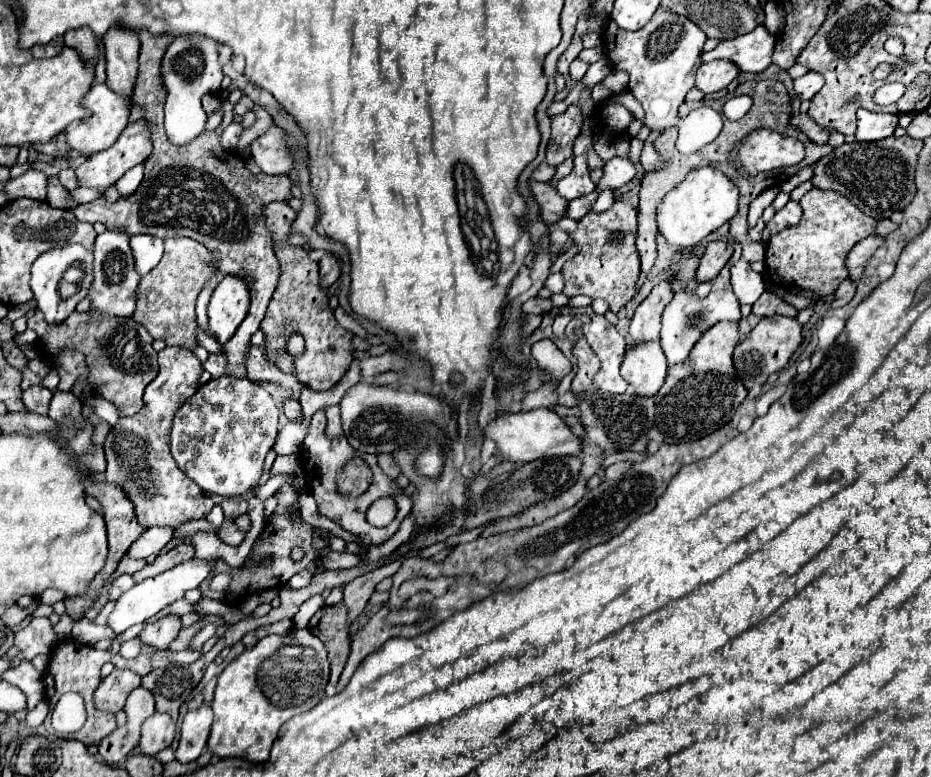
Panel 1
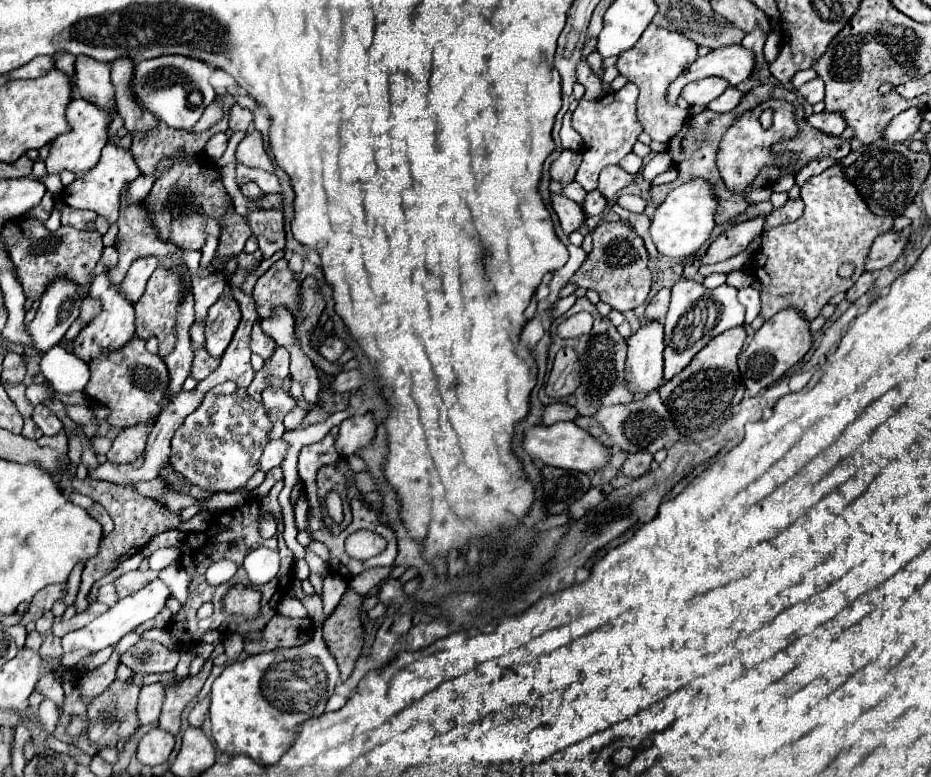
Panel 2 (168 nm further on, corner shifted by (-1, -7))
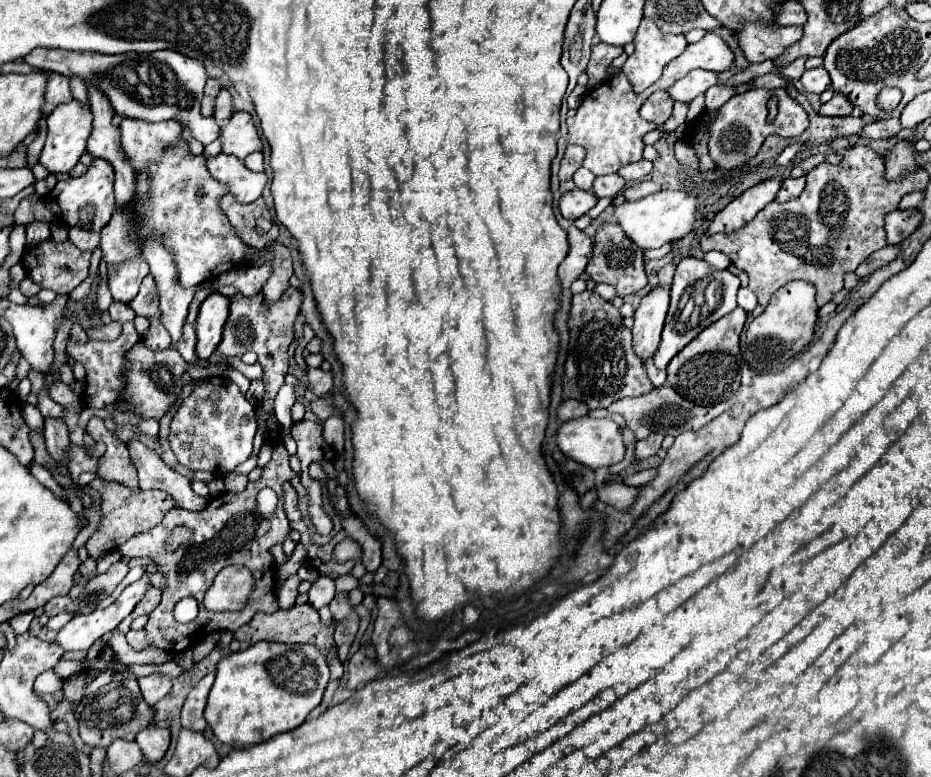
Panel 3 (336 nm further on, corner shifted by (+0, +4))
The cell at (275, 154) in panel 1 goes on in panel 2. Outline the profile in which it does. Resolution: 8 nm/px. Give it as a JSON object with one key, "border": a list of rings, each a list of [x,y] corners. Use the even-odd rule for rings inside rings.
{"border":[[[258,131],[246,133],[246,137],[238,143],[236,149],[236,161],[246,165],[246,167],[256,167],[256,169],[264,169],[264,171],[274,171],[270,157],[264,151],[264,143],[262,143],[262,135]]]}

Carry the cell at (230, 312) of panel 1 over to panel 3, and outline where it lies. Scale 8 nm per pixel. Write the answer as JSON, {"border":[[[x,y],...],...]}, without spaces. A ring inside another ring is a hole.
{"border":[[[219,292],[209,294],[201,304],[199,316],[195,322],[197,356],[201,360],[207,360],[217,350],[227,318],[229,318],[229,298]]]}

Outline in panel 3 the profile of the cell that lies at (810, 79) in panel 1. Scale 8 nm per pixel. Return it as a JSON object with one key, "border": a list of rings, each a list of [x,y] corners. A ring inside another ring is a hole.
{"border":[[[823,66],[813,68],[813,70],[805,70],[799,82],[803,84],[803,88],[805,88],[807,92],[815,92],[815,94],[821,94],[823,90],[831,88],[829,74],[827,74],[827,70],[825,70]]]}

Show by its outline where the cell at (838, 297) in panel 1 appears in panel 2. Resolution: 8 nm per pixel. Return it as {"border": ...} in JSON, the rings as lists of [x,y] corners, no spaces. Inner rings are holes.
{"border":[[[864,271],[862,275],[860,275],[860,279],[854,283],[854,287],[846,293],[846,299],[848,301],[856,301],[858,297],[862,297],[872,285],[874,285],[874,273],[870,273],[870,271]]]}

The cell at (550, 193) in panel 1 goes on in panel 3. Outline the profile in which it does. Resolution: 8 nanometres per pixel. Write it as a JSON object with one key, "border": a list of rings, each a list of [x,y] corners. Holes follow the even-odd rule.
{"border":[[[569,190],[561,196],[559,200],[559,210],[565,218],[569,220],[577,220],[579,216],[587,214],[593,206],[595,206],[597,198],[593,192],[585,192],[585,190]]]}

